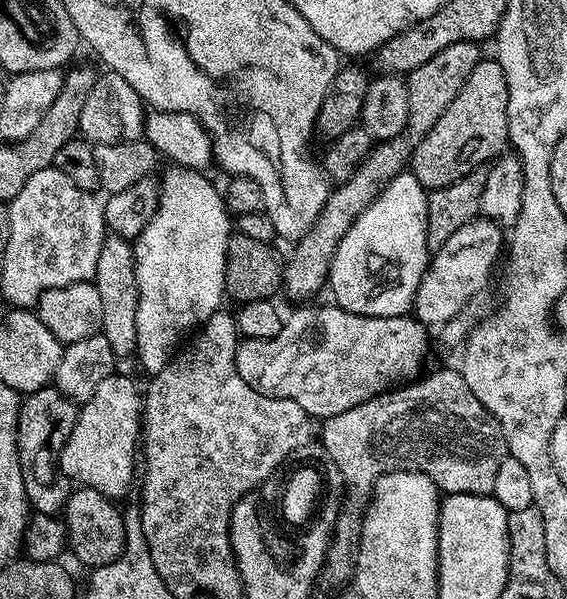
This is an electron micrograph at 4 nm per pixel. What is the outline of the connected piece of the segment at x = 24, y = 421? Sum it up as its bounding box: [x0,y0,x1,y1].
[17,387,78,515]

